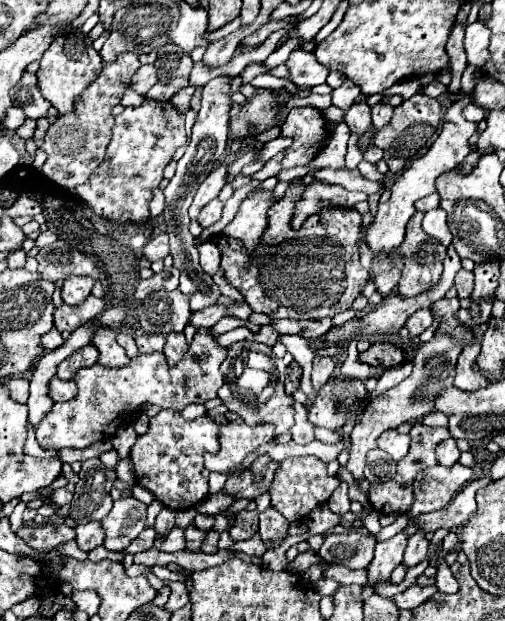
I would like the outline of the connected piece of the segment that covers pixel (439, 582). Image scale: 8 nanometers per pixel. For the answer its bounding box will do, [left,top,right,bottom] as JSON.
[435,561,459,594]

